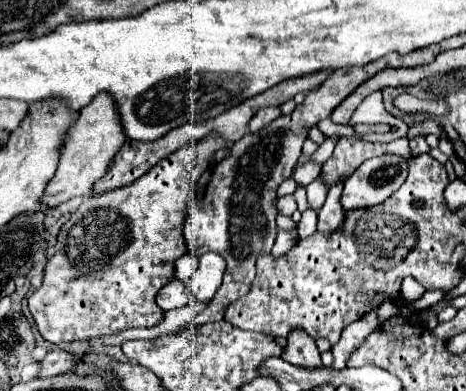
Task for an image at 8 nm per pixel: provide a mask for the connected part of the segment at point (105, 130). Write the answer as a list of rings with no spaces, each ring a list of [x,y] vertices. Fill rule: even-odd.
[[[100,93],[86,109],[80,111],[80,117],[74,121],[74,125],[68,129],[64,143],[60,145],[60,161],[54,177],[48,181],[40,201],[48,209],[58,207],[72,197],[84,197],[92,193],[94,183],[108,171],[110,157],[118,153],[122,143],[126,141],[126,135],[122,133],[122,125],[118,125],[118,115],[114,109],[114,103],[110,101],[110,95]]]

